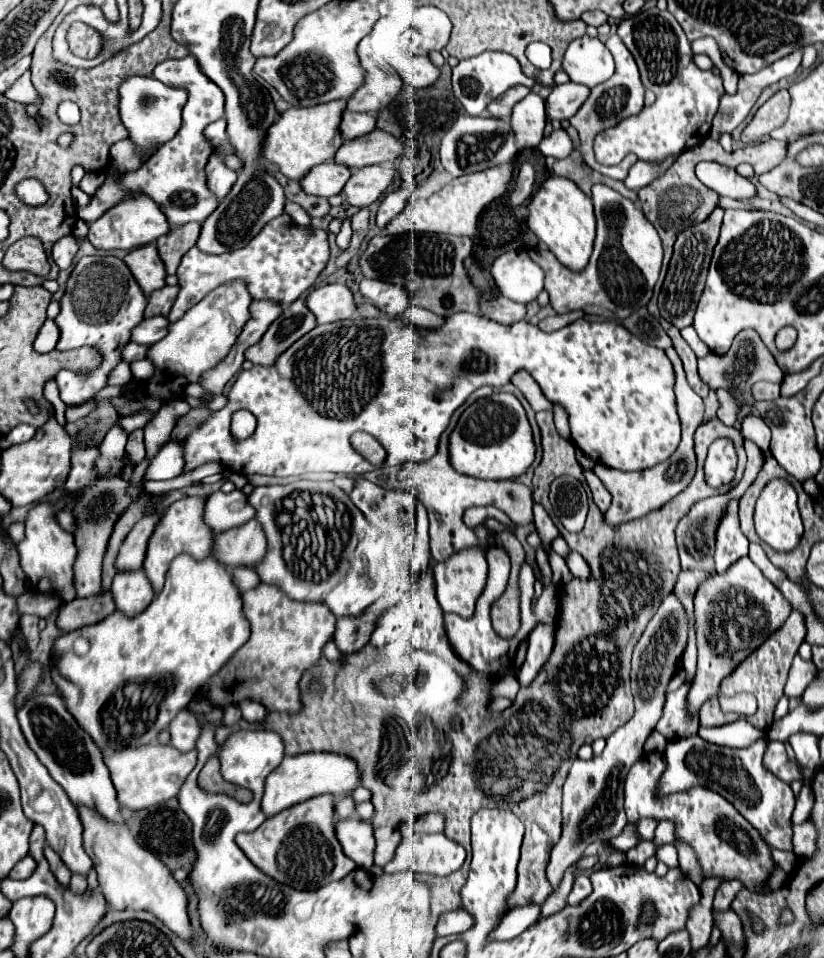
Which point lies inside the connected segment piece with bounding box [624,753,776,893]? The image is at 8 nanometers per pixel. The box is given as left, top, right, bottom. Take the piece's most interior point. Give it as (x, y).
(728, 847)

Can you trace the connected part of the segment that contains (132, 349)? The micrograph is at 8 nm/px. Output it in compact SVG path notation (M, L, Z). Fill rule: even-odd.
M128 343L128 347L124 349L124 359L126 361L138 361L138 359L146 359L150 351L150 345L138 345L138 343Z

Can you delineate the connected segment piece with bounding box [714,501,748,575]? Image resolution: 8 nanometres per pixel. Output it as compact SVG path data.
M738 501L728 507L716 533L716 571L726 573L738 559L748 555L748 539L738 527Z

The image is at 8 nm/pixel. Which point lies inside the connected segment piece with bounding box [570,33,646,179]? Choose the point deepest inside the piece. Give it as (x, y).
(623, 94)

